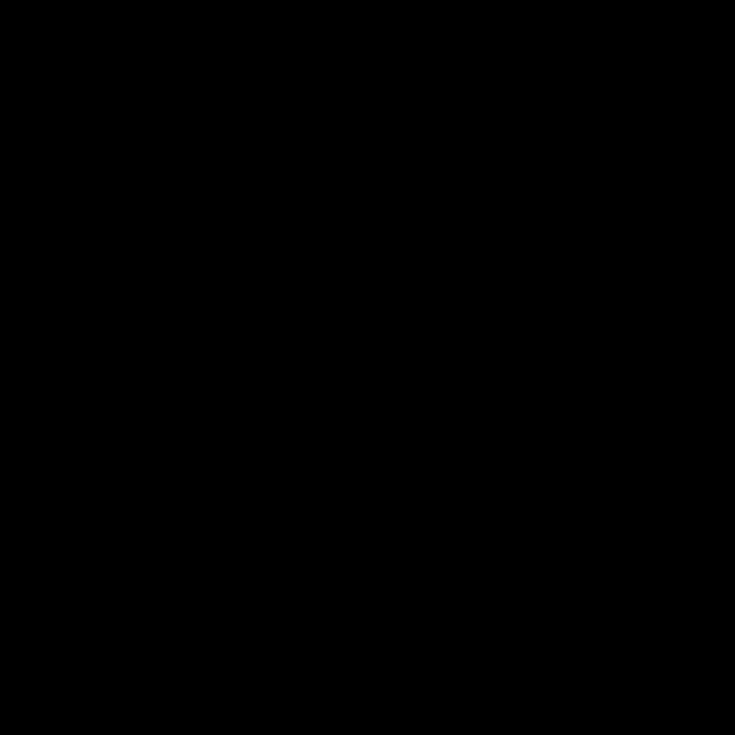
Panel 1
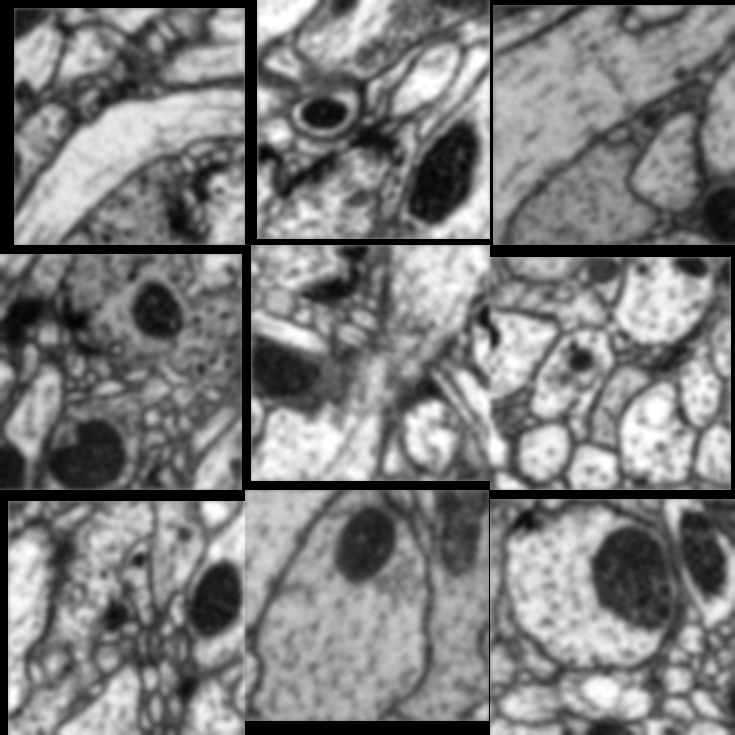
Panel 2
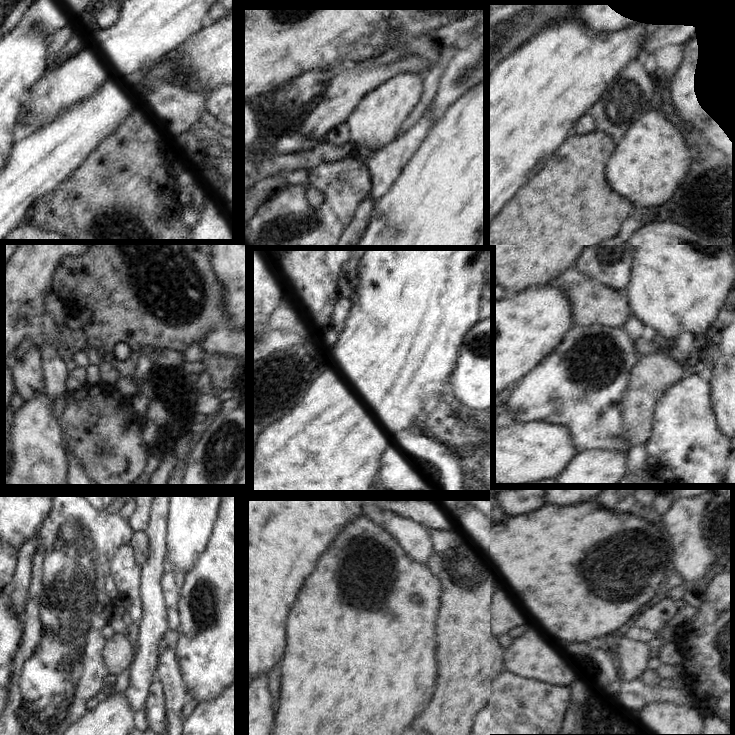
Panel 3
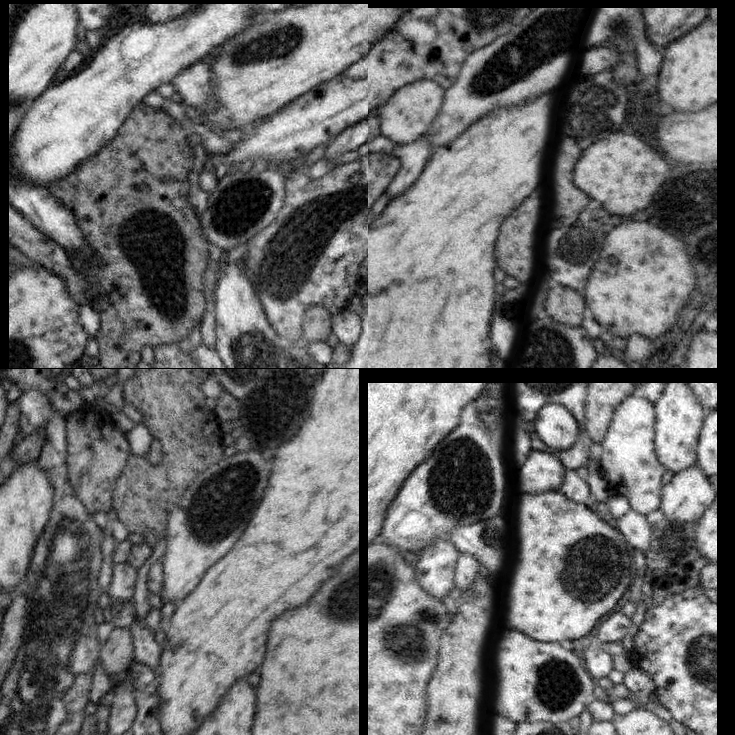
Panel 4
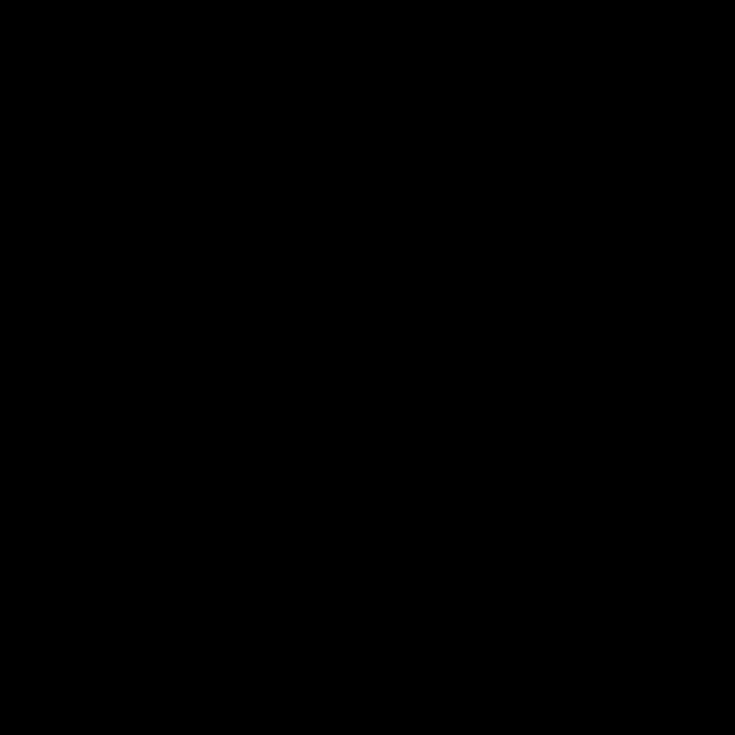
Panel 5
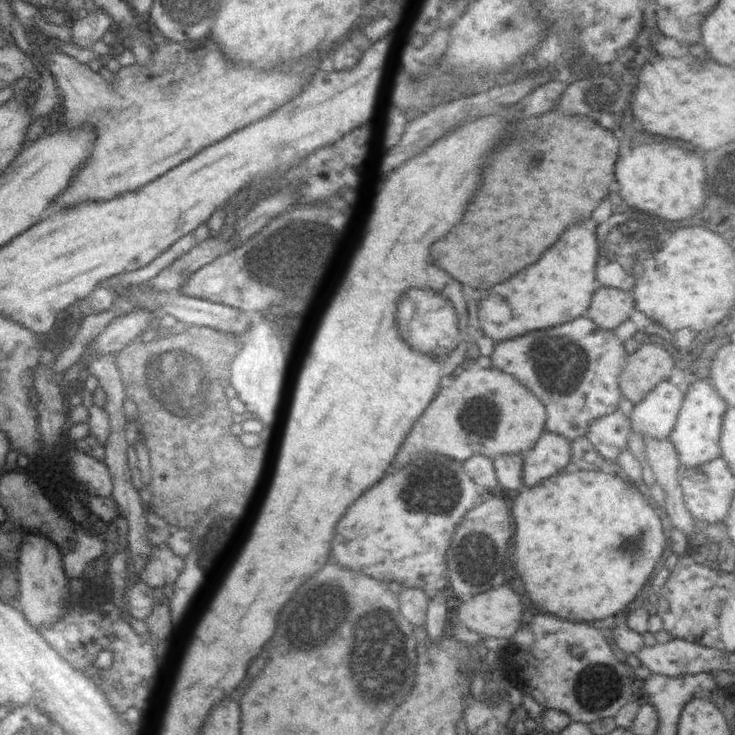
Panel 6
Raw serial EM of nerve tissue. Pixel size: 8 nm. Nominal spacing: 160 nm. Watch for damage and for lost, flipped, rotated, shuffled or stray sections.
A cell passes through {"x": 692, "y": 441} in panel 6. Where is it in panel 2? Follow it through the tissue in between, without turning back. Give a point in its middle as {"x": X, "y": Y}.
{"x": 700, "y": 389}

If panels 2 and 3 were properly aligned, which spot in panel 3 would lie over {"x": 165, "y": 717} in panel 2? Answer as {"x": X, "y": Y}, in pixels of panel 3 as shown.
{"x": 167, "y": 716}

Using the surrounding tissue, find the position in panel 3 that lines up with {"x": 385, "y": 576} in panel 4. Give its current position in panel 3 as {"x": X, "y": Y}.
{"x": 376, "y": 565}

